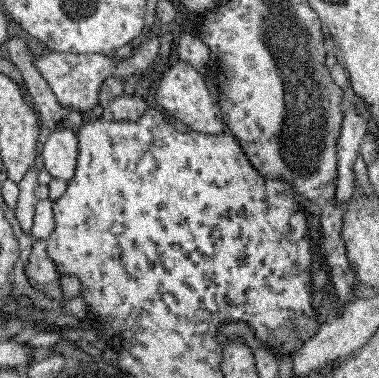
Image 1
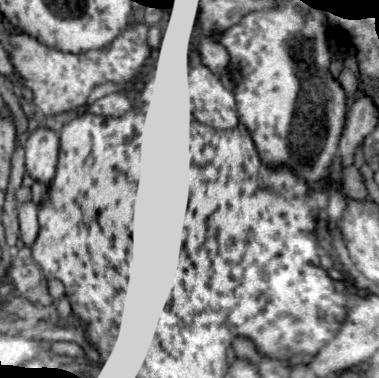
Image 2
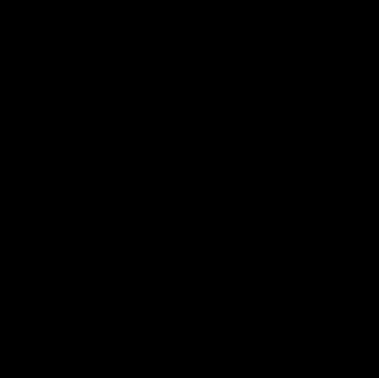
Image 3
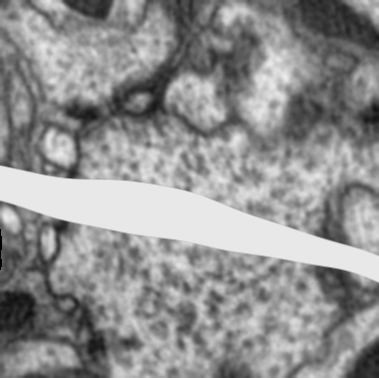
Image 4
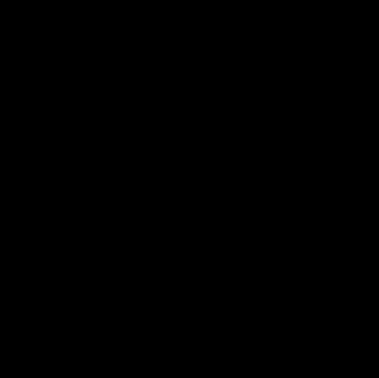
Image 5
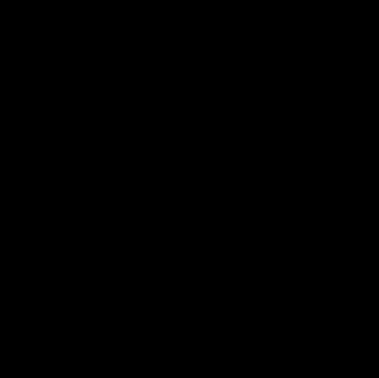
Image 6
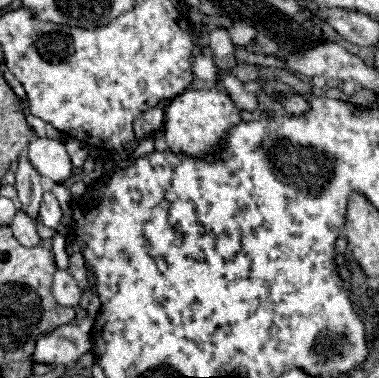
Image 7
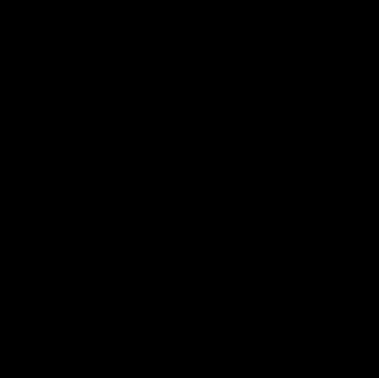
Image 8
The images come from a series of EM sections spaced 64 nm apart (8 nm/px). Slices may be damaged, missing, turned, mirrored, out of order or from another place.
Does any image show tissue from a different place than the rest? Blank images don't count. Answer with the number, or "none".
none

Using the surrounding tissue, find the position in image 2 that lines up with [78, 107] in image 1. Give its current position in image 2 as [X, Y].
[62, 102]

